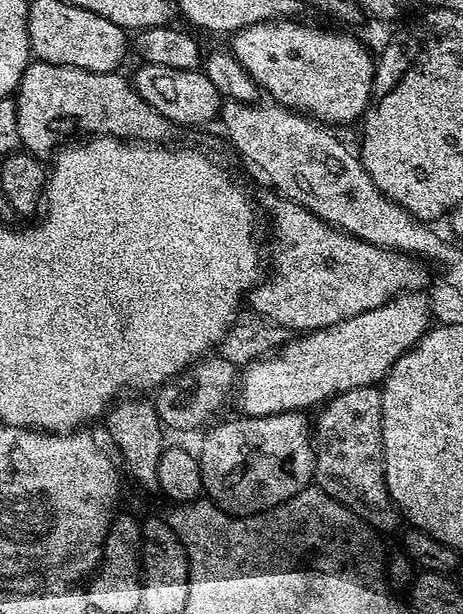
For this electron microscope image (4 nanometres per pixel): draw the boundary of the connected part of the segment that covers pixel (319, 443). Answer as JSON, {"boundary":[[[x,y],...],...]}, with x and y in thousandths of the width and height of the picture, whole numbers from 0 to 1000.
{"boundary":[[[814,629],[758,632],[713,648],[683,674],[685,687],[680,681],[672,694],[683,790],[706,808],[739,818],[773,845],[797,844],[799,858],[853,862],[862,852],[862,832],[832,787],[832,731],[823,702],[827,651],[821,634]]]}

